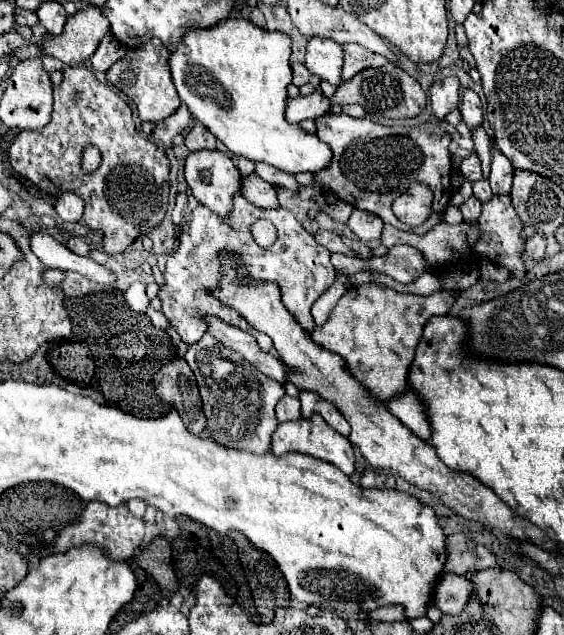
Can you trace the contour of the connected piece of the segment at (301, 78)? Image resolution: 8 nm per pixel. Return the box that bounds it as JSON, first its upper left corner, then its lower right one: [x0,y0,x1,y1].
[291,62,321,88]

